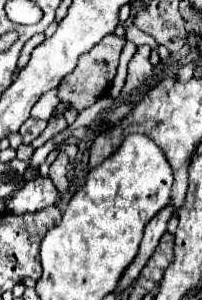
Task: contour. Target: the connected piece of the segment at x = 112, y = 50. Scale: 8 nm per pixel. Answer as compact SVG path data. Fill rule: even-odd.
M110 34L104 40L100 40L90 52L82 54L74 72L70 72L70 76L66 76L66 80L62 80L62 84L58 84L58 88L56 88L60 102L70 104L70 110L76 110L76 112L82 112L84 108L96 104L100 100L100 96L104 92L108 92L112 86L112 80L114 80L116 68L118 68L118 56L120 56L122 48L124 48L124 40L116 34Z

